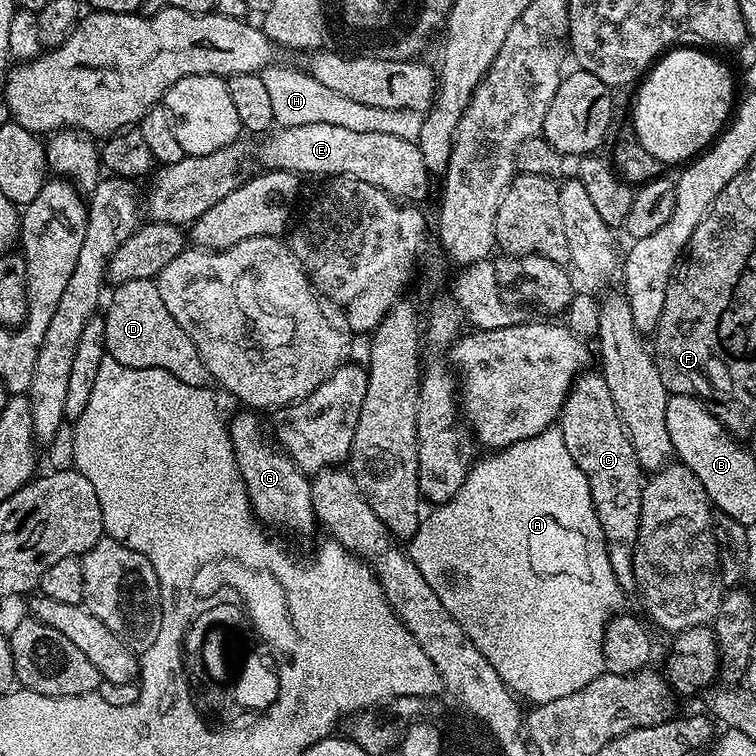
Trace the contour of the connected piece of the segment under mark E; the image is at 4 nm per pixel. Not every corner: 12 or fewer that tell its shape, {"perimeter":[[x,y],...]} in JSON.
{"perimeter":[[329,124],[277,127],[263,167],[428,196],[419,143]]}

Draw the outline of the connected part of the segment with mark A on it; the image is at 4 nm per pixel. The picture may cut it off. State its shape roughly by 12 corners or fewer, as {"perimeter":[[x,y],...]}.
{"perimeter":[[559,427],[406,553],[511,693],[605,671],[622,589]]}

